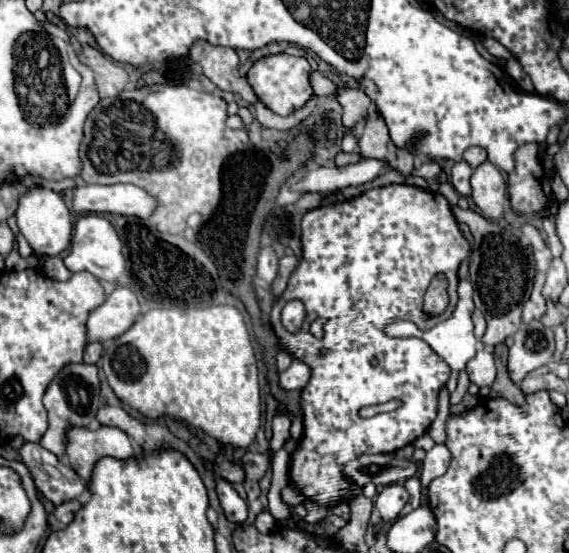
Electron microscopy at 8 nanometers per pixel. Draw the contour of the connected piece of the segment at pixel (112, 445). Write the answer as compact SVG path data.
M73 426L67 430L65 446L69 466L83 480L89 480L91 470L99 458L113 456L125 460L135 454L127 434L115 426L99 426L97 430Z

